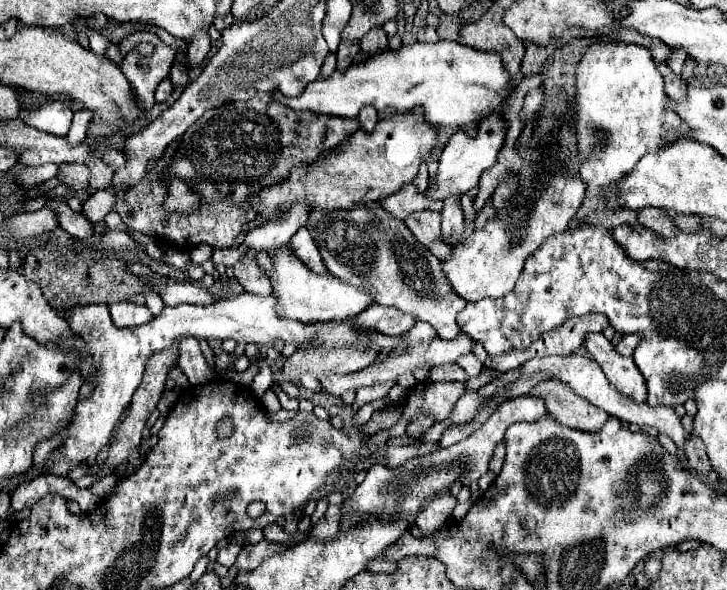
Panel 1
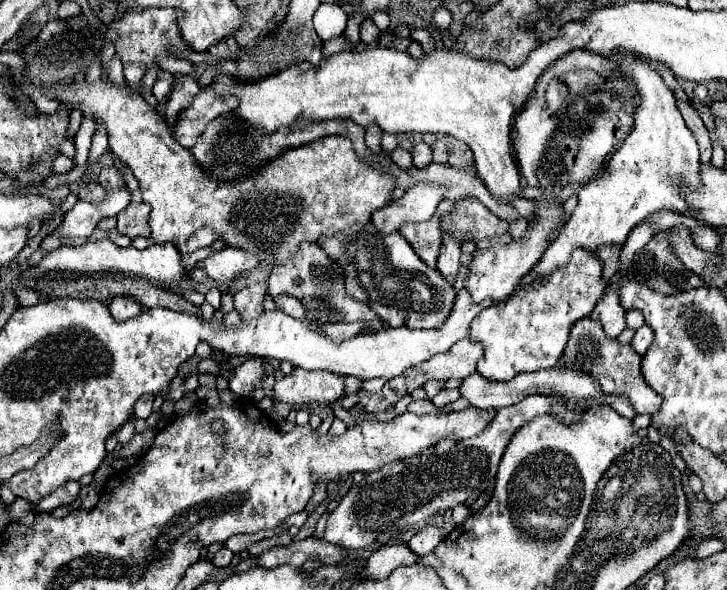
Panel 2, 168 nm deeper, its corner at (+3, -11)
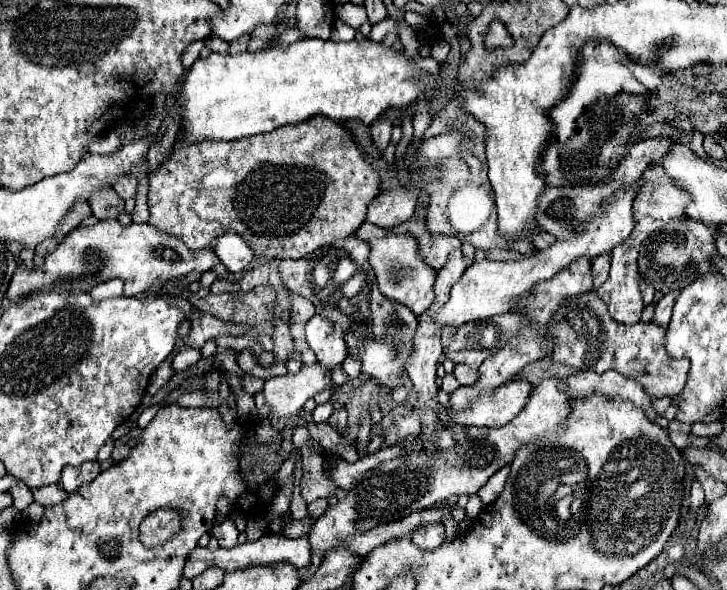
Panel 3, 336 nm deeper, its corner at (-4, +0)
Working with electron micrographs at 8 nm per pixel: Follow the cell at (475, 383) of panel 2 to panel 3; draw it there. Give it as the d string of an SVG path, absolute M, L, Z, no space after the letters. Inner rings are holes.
M456 365L454 377L458 379L460 385L470 387L470 385L476 385L476 381L478 381L478 369L472 369L468 365Z

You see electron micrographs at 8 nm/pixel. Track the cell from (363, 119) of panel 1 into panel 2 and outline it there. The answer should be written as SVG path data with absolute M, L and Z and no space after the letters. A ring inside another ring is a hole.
M371 124L371 126L367 126L367 132L365 132L365 144L369 146L369 150L371 152L381 152L381 134L383 134L383 130L379 128L379 126L375 126L375 124Z

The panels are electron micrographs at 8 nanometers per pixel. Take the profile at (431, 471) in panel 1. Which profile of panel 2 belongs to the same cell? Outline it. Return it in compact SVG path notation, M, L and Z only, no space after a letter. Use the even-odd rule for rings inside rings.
M527 396L527 400L521 400L515 406L499 408L493 424L483 434L457 442L453 450L441 456L419 454L415 458L391 462L375 472L365 474L365 478L359 484L353 484L341 498L339 506L329 514L323 540L349 550L369 548L375 542L407 542L411 538L411 528L415 528L415 524L423 518L463 504L469 498L475 500L481 492L485 492L495 480L499 460L513 434L535 416L547 414L551 406L559 402L563 402L559 396Z

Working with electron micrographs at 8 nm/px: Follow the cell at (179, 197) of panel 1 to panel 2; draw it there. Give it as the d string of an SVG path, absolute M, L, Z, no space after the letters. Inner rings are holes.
M83 80L65 86L53 86L47 90L47 96L71 102L73 106L79 106L83 114L91 114L95 122L105 124L109 134L109 148L121 162L131 168L139 180L143 202L151 206L149 228L151 240L157 244L173 242L179 246L187 242L195 230L211 226L225 244L259 254L261 262L281 264L283 260L295 256L301 242L319 242L321 238L335 236L353 224L367 224L371 214L391 200L391 192L395 188L395 182L389 174L381 172L379 168L371 168L365 160L357 158L347 136L325 136L323 140L311 142L307 146L281 152L275 160L271 160L271 164L267 164L267 168L263 168L263 172L233 182L221 182L209 176L187 148L181 148L181 144L169 134L167 122L155 112L155 108L151 108L139 94L115 86L111 80L97 80L95 84Z

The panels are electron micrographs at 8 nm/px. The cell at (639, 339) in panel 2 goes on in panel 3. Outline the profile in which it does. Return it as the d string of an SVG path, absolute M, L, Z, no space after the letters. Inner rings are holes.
M678 291L670 293L670 295L664 295L658 303L656 303L656 311L654 311L654 317L652 321L666 327L670 323L670 313L672 313L672 305L674 305L674 299L676 299Z

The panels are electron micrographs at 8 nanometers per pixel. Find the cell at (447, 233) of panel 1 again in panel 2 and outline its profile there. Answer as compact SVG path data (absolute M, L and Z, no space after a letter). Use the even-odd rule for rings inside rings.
M447 232L443 234L443 246L441 246L441 252L439 252L439 260L437 260L437 270L441 272L441 276L453 284L455 282L455 276L459 272L459 254L461 254L461 244L451 238Z

